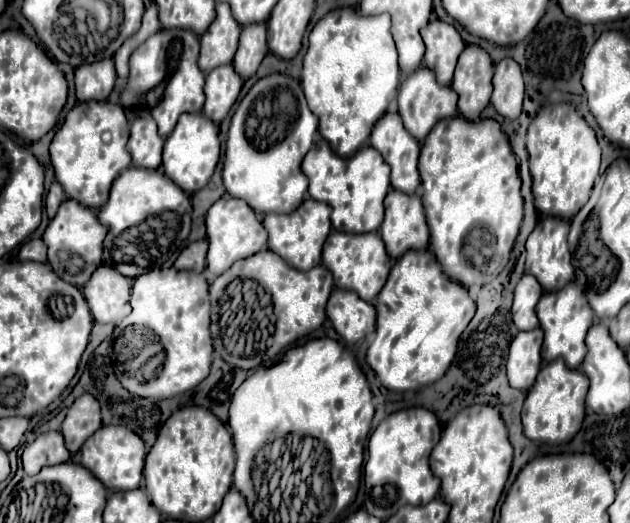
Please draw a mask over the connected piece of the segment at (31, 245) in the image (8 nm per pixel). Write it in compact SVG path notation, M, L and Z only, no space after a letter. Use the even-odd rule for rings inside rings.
M29 239L27 243L23 243L19 249L19 259L47 263L47 247L45 247L43 239Z

